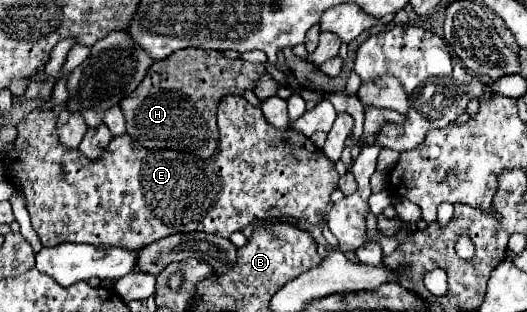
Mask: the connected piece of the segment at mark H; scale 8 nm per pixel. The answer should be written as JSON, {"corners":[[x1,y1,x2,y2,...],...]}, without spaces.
{"corners":[[185,48,167,56,167,60,155,62,139,88,121,102,121,112,125,114,127,134,145,148,169,148,177,152,191,152,199,158,211,158,217,152,219,128,217,128,217,104,227,94,243,94,245,90,255,90,259,78,265,74,263,64,253,64,245,60,231,60,223,52,217,50,201,50,201,48]]}

